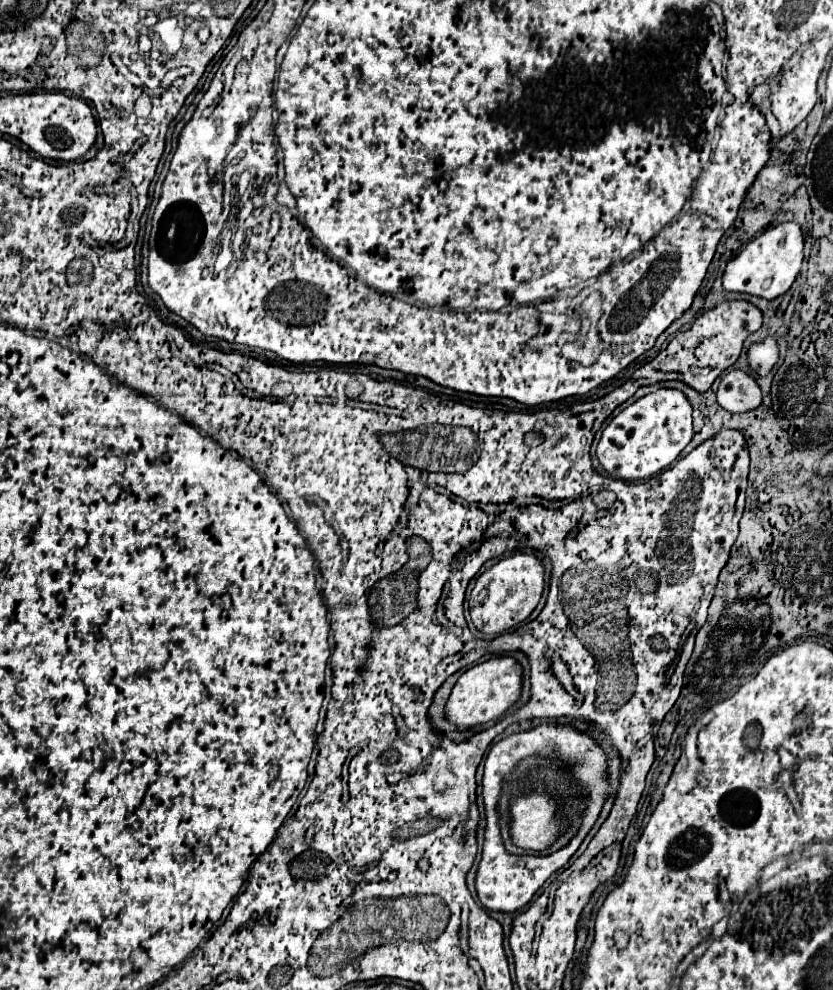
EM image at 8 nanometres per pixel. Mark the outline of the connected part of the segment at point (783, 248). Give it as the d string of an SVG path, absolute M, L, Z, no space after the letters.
M781 223L757 239L753 239L735 259L731 259L723 273L723 287L727 291L751 293L763 299L775 299L783 295L801 271L803 261L803 233L797 223Z

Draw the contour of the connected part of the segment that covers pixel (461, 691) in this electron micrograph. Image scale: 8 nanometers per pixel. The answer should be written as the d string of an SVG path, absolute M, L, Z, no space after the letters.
M491 657L467 669L455 683L451 697L445 705L445 719L457 729L473 729L477 725L499 719L521 699L523 667L513 657Z

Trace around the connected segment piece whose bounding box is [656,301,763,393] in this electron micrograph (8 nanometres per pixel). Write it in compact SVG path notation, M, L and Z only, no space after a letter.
M747 301L721 303L715 309L703 313L689 331L677 333L677 337L667 345L667 349L656 356L657 365L662 372L677 375L677 379L689 383L691 387L703 393L727 367L731 367L739 359L743 341L751 333L761 329L761 325L763 313L753 303Z

